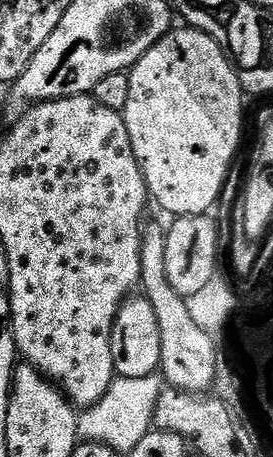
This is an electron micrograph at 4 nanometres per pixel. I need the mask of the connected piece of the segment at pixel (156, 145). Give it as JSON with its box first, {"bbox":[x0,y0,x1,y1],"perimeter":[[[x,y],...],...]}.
{"bbox":[123,26,245,218],"perimeter":[[[186,26],[176,27],[167,33],[157,46],[153,46],[142,58],[129,69],[129,103],[123,111],[125,130],[129,130],[129,142],[133,142],[133,154],[137,154],[137,162],[141,166],[141,174],[147,183],[147,194],[152,201],[155,200],[168,212],[168,217],[178,218],[181,216],[205,216],[212,210],[211,207],[219,200],[223,187],[227,184],[227,175],[231,172],[231,163],[239,152],[239,143],[243,140],[243,99],[245,93],[241,82],[235,73],[235,67],[229,62],[229,58],[221,50],[209,34],[197,31],[196,28]]]}

